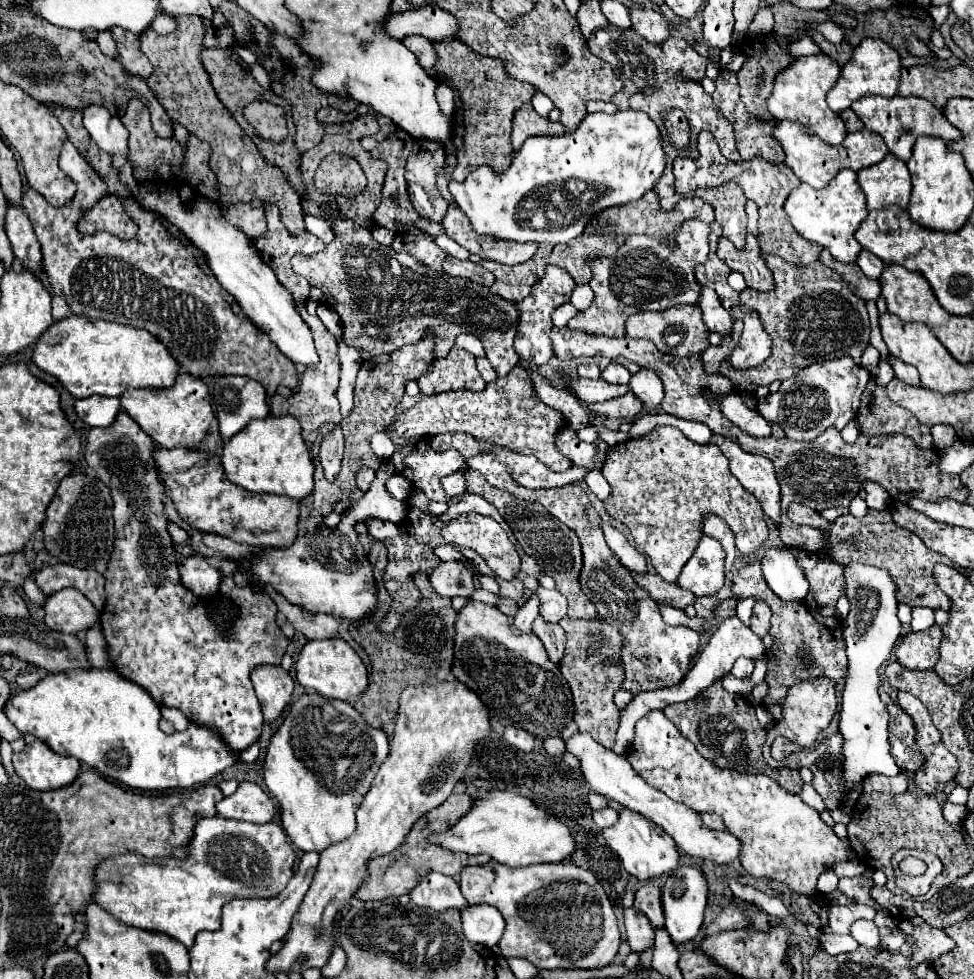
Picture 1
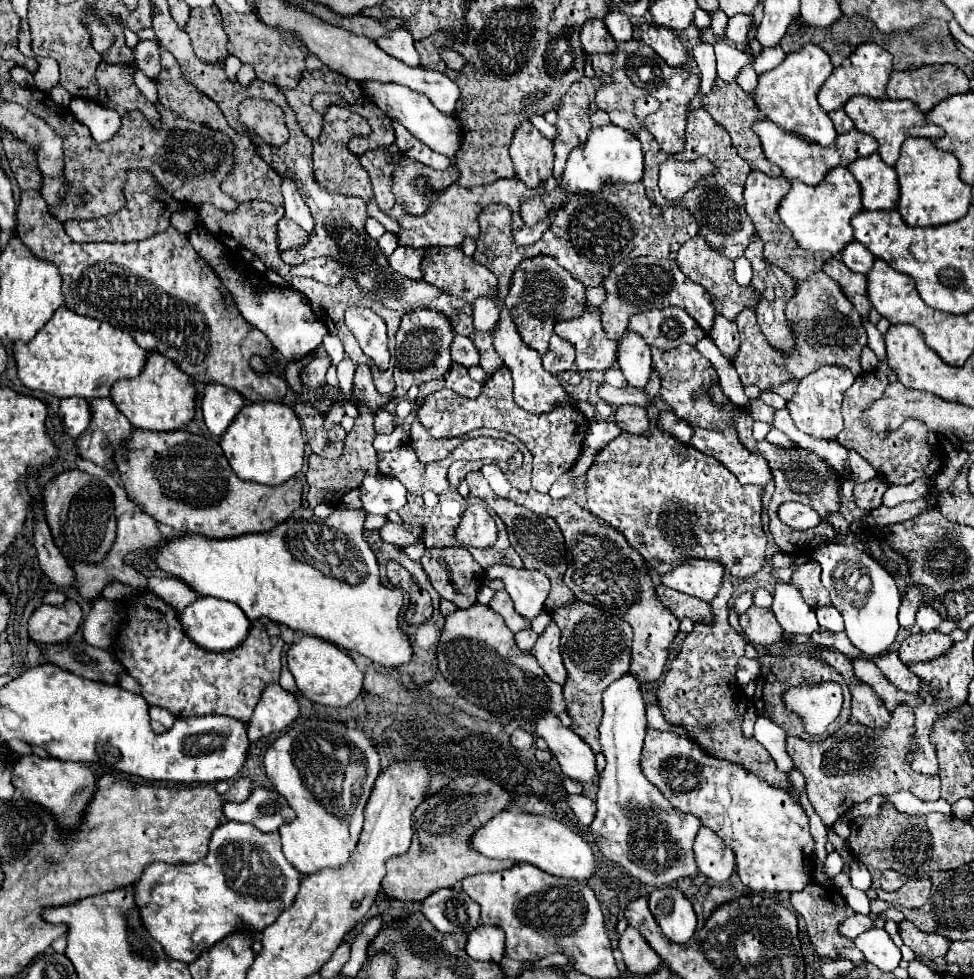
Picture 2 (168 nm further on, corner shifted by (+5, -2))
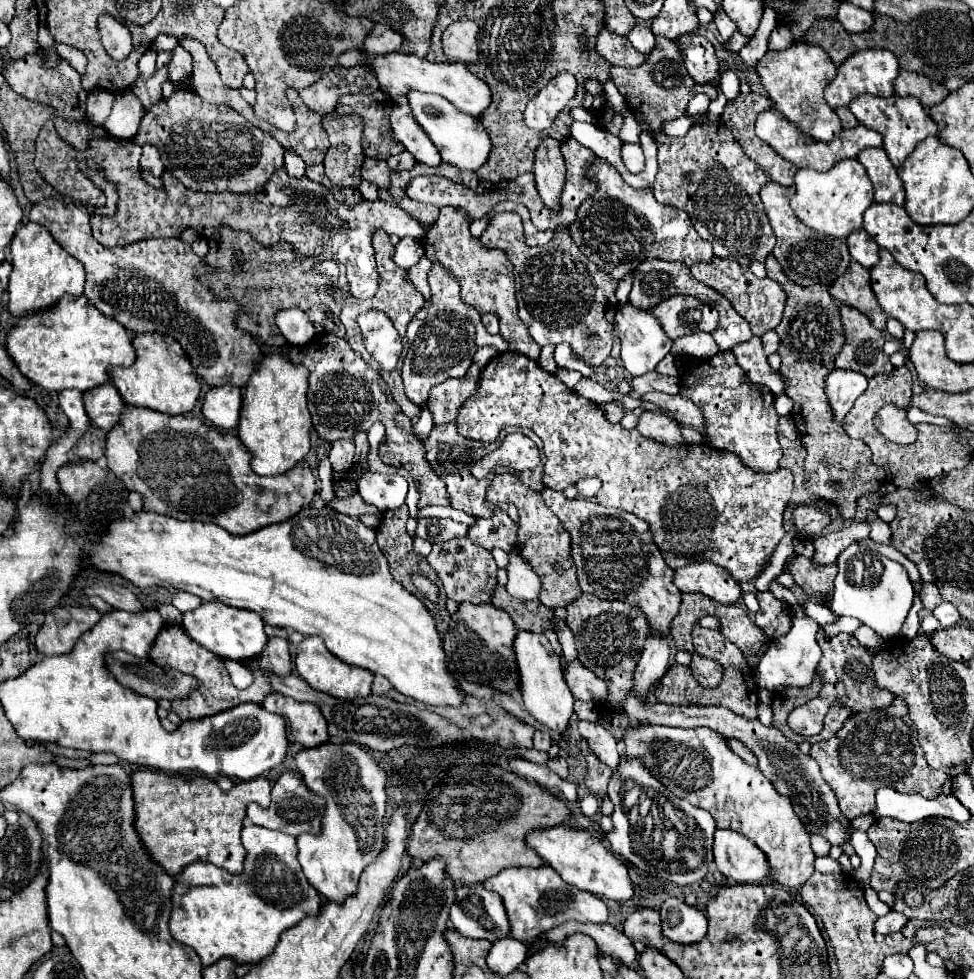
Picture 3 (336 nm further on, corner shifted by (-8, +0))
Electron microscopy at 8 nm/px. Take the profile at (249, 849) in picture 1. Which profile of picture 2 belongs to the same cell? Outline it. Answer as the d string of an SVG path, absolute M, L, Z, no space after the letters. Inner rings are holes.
M222 822L210 838L208 854L204 860L194 864L170 865L154 862L145 867L142 876L134 886L132 894L140 908L142 926L154 940L158 940L168 956L182 962L192 962L198 954L216 944L220 938L226 938L236 928L246 928L262 932L270 926L282 910L286 910L300 888L300 872L286 860L280 844L278 832L260 832L258 828L242 822Z

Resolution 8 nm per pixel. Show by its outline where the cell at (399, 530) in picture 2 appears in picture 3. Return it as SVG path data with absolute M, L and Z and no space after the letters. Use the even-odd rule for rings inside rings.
M421 518L417 522L417 536L429 542L447 542L451 538L465 538L469 526L453 522L449 518Z

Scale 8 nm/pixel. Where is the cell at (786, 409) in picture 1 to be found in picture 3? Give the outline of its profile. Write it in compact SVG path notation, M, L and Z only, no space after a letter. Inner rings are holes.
M835 368L829 376L827 376L827 398L829 404L833 408L835 414L835 422L843 422L845 414L851 410L851 406L855 404L855 400L867 390L867 376L853 372L853 370L841 370Z

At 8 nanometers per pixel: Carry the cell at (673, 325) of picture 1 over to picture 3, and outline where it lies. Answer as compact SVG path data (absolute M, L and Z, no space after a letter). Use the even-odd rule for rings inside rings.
M671 296L651 308L651 314L661 322L669 338L679 338L691 332L713 332L719 324L719 314L711 306L691 296Z

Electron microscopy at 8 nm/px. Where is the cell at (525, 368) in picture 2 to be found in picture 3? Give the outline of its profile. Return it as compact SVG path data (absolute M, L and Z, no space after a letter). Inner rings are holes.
M453 206L441 208L437 222L429 228L425 236L427 258L441 262L449 272L459 278L461 284L461 300L471 304L481 314L495 314L501 322L501 336L509 342L509 350L525 354L537 360L541 346L529 336L527 326L517 316L517 300L515 300L515 282L513 282L513 268L507 254L499 248L487 250L477 238L471 236L467 222L467 214L463 210L455 210Z

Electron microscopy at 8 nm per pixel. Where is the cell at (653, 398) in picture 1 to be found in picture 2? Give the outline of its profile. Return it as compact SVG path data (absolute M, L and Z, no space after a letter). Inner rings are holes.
M626 332L618 340L618 366L632 388L644 388L650 382L650 348L638 334Z

